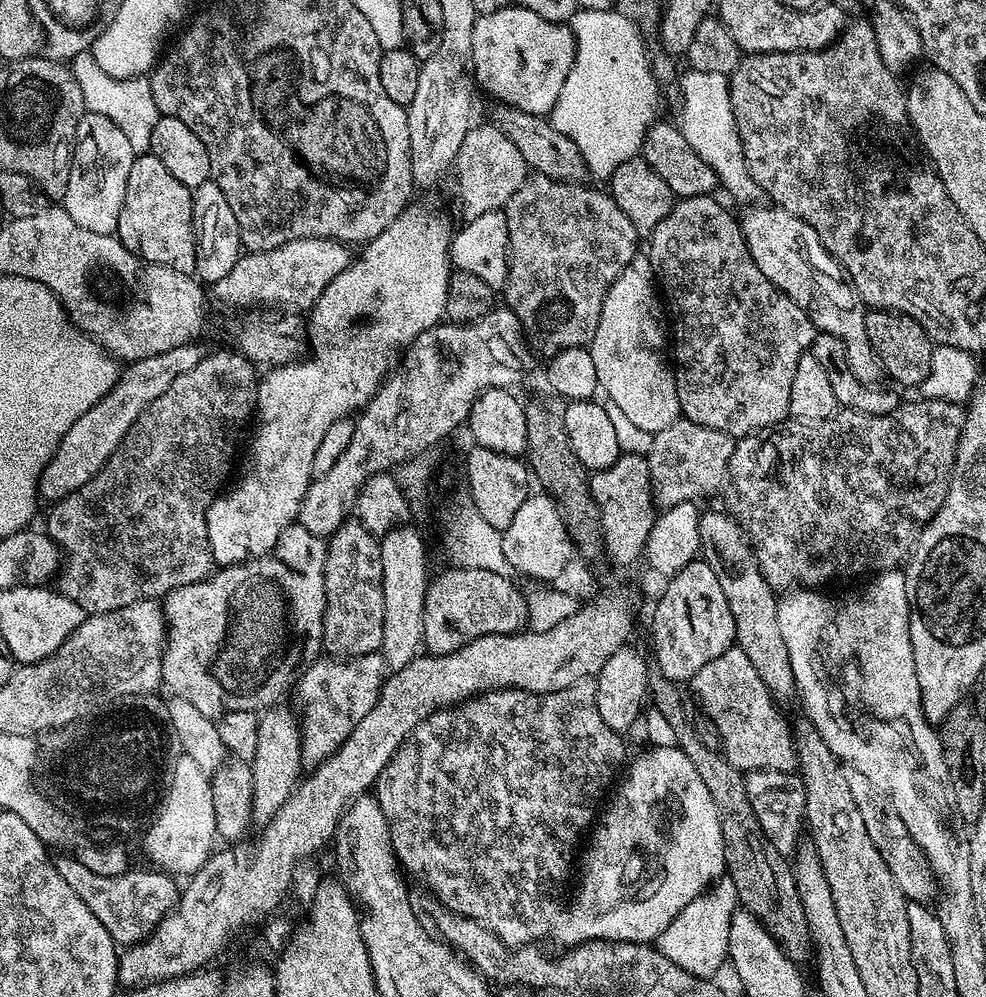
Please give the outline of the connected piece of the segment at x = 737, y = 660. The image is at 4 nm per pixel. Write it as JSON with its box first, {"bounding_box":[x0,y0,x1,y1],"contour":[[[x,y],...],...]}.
{"bounding_box":[690,646,797,773],"contour":[[[735,646],[720,657],[706,662],[690,681],[690,692],[696,695],[700,708],[712,719],[720,735],[719,747],[724,757],[743,773],[757,770],[775,772],[797,771],[796,742],[792,739],[789,717],[780,713],[781,705],[772,699],[766,682],[762,682],[758,670],[750,658]]]}

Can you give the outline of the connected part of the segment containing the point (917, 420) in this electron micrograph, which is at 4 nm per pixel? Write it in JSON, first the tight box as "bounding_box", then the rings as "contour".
{"bounding_box":[726,398,965,590],"contour":[[[916,398],[913,404],[901,403],[900,407],[890,414],[881,416],[851,410],[837,410],[830,418],[822,418],[818,422],[785,418],[767,430],[739,437],[736,440],[734,454],[730,454],[726,481],[727,491],[732,491],[730,512],[739,521],[744,531],[751,534],[751,543],[759,557],[760,567],[766,573],[772,587],[776,590],[788,590],[796,585],[820,590],[825,587],[823,584],[828,584],[831,580],[848,580],[851,576],[865,575],[864,577],[867,577],[869,574],[891,572],[907,565],[912,559],[912,552],[916,549],[922,530],[932,521],[934,514],[938,514],[942,506],[940,488],[936,488],[936,484],[940,484],[940,468],[944,468],[944,456],[956,456],[953,452],[948,452],[948,448],[952,448],[952,440],[960,440],[964,414],[965,409],[961,405],[951,404],[945,400]]]}

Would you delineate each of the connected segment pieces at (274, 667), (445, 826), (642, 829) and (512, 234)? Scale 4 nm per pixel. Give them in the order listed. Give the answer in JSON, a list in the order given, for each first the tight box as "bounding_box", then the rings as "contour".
[{"bounding_box":[162,522,328,718],"contour":[[[294,522],[280,535],[274,551],[266,556],[257,556],[255,560],[245,560],[242,564],[229,564],[213,571],[207,580],[199,580],[190,586],[182,586],[178,590],[168,593],[163,597],[162,607],[164,619],[167,621],[167,643],[164,646],[162,658],[163,687],[169,688],[172,696],[182,698],[186,702],[202,710],[202,714],[213,718],[225,716],[234,710],[246,710],[259,713],[267,710],[277,703],[276,700],[284,691],[293,687],[298,673],[305,662],[311,662],[321,655],[323,645],[323,618],[324,607],[327,604],[326,590],[326,562],[328,545],[325,537],[310,534],[299,522]]]},{"bounding_box":[374,679,625,948],"contour":[[[595,679],[580,680],[574,686],[557,692],[524,692],[520,688],[498,688],[491,692],[481,692],[471,700],[430,714],[404,739],[374,785],[374,795],[382,806],[382,814],[386,814],[392,848],[401,869],[409,877],[417,876],[430,891],[437,892],[440,895],[439,903],[449,912],[484,924],[508,947],[520,948],[524,944],[540,942],[561,915],[560,899],[564,896],[563,884],[567,882],[568,871],[572,868],[572,851],[576,848],[576,839],[584,827],[587,829],[597,819],[598,809],[605,799],[604,791],[613,787],[617,779],[616,771],[619,770],[620,763],[621,768],[625,763],[623,743],[625,741],[621,733],[610,730],[610,726],[602,722],[602,714],[598,714]]]},{"bounding_box":[562,746,725,945],"contour":[[[669,746],[652,748],[630,764],[627,765],[628,777],[619,781],[616,797],[607,801],[608,809],[606,804],[591,829],[592,841],[584,852],[584,865],[580,868],[580,889],[562,916],[565,945],[585,944],[588,940],[614,940],[622,944],[659,941],[662,930],[674,922],[677,914],[725,875],[718,810],[690,758],[686,758],[680,748]]]},{"bounding_box":[502,174,638,350],"contour":[[[539,174],[529,175],[528,179],[522,182],[522,186],[518,186],[518,190],[502,210],[506,214],[506,230],[508,231],[508,280],[502,289],[502,295],[508,299],[505,300],[507,307],[511,308],[515,316],[520,319],[525,333],[532,335],[533,332],[546,347],[552,348],[551,350],[582,348],[591,345],[598,330],[602,306],[610,286],[618,278],[618,274],[622,274],[622,270],[626,270],[626,266],[630,266],[630,262],[638,255],[638,248],[636,248],[638,233],[634,230],[634,222],[630,222],[630,218],[626,218],[626,214],[618,210],[618,202],[614,202],[614,198],[607,191],[599,192],[598,189],[591,188],[588,182],[555,180],[550,176]]]}]

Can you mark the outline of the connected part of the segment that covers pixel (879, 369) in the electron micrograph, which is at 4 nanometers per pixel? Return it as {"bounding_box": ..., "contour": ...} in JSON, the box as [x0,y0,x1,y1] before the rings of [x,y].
{"bounding_box":[742,206,885,385],"contour":[[[752,206],[748,213],[745,216],[742,216],[742,227],[744,229],[744,237],[746,238],[746,244],[748,249],[750,250],[750,254],[754,258],[754,262],[758,266],[758,270],[762,270],[762,274],[766,274],[766,278],[770,278],[770,282],[774,282],[774,286],[778,286],[778,290],[782,290],[789,296],[789,298],[797,305],[803,312],[806,312],[807,316],[811,319],[811,322],[817,328],[817,331],[826,332],[830,334],[834,334],[835,336],[839,336],[842,338],[842,344],[846,348],[846,360],[849,363],[850,372],[853,375],[856,375],[857,379],[863,384],[875,384],[877,385],[881,380],[881,377],[885,377],[884,364],[878,358],[875,351],[873,351],[870,346],[870,338],[866,331],[866,316],[868,313],[867,305],[864,300],[861,298],[861,295],[858,294],[857,288],[852,285],[851,280],[849,279],[847,273],[841,267],[840,263],[837,262],[836,259],[833,258],[832,255],[828,253],[821,239],[818,238],[818,232],[814,230],[812,226],[810,226],[806,222],[802,222],[800,218],[798,218],[794,214],[790,214],[786,211],[785,208],[777,208],[775,206],[767,206],[768,208],[756,208],[760,206]]]}

